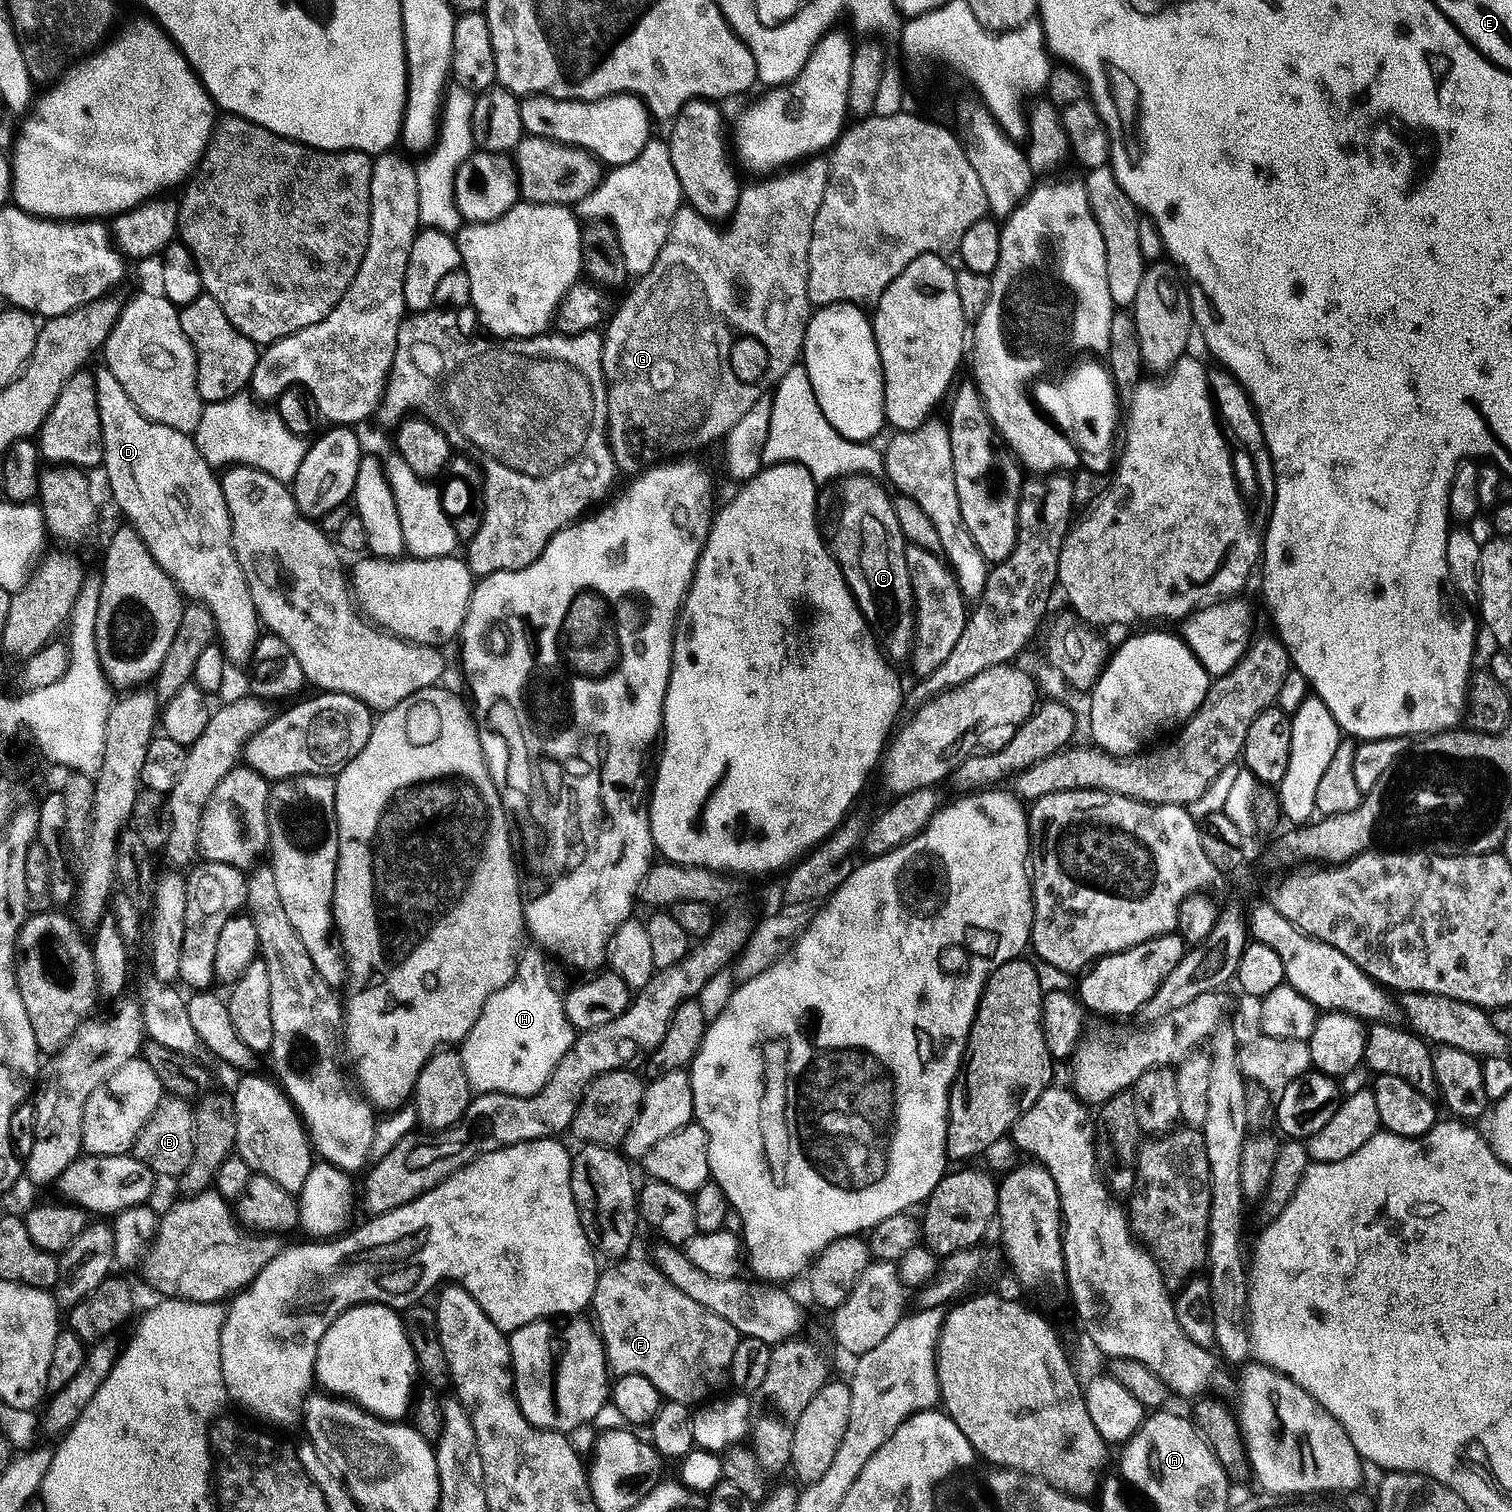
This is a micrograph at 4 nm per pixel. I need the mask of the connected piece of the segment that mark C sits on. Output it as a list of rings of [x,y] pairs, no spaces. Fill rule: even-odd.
[[[864,475],[842,479],[834,489],[836,493],[832,496],[832,505],[822,512],[822,535],[828,550],[838,562],[848,588],[856,599],[856,605],[860,607],[866,622],[875,632],[885,657],[892,662],[907,661],[912,655],[912,647],[916,641],[916,599],[906,562],[910,545],[904,539],[902,526],[898,526],[898,514],[894,514],[892,505],[893,497],[888,496],[889,489],[879,479]]]

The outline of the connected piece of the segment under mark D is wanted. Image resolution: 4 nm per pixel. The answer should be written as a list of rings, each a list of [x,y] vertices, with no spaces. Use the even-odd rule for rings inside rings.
[[[100,366],[100,369],[98,369],[98,370],[95,369],[94,375],[95,375],[95,379],[96,379],[98,410],[100,411],[100,414],[101,414],[101,438],[103,440],[103,450],[104,450],[104,458],[103,458],[102,468],[103,468],[103,471],[105,471],[105,470],[108,471],[108,484],[109,484],[110,487],[112,487],[112,496],[113,496],[114,499],[116,499],[116,504],[117,504],[118,507],[120,507],[121,514],[124,515],[126,519],[128,519],[128,520],[125,520],[125,521],[127,521],[127,523],[130,525],[130,527],[134,531],[136,531],[137,534],[142,538],[142,542],[150,550],[150,554],[158,562],[158,566],[162,566],[162,570],[166,570],[166,574],[169,576],[169,578],[171,578],[171,580],[174,581],[174,583],[176,583],[176,586],[177,586],[177,588],[180,589],[181,593],[183,593],[183,595],[185,597],[187,597],[187,599],[189,601],[195,602],[197,605],[208,608],[210,610],[210,614],[214,614],[214,618],[216,619],[216,630],[217,630],[217,633],[219,633],[218,640],[219,640],[219,643],[223,647],[223,652],[224,652],[224,655],[227,659],[227,663],[229,665],[232,665],[232,666],[234,666],[234,664],[247,665],[249,663],[249,661],[251,661],[252,655],[254,655],[254,653],[256,653],[256,641],[259,640],[261,635],[262,635],[262,625],[261,625],[261,622],[260,622],[260,616],[258,615],[258,613],[256,613],[256,607],[254,606],[254,598],[251,596],[251,594],[249,594],[249,592],[244,590],[244,589],[247,589],[248,583],[246,582],[246,574],[242,570],[242,566],[240,565],[240,563],[238,562],[238,558],[234,554],[234,546],[232,545],[232,519],[230,518],[230,510],[226,506],[226,498],[224,497],[224,491],[222,490],[222,486],[220,485],[221,479],[217,476],[217,473],[214,471],[213,467],[208,464],[206,458],[203,457],[203,455],[200,452],[198,446],[196,445],[195,439],[193,439],[193,437],[191,435],[189,435],[189,433],[179,432],[178,430],[174,430],[170,426],[162,426],[158,422],[154,422],[150,418],[146,418],[143,414],[141,414],[140,411],[138,411],[137,408],[134,406],[134,402],[130,402],[130,398],[126,394],[126,390],[122,390],[122,386],[118,382],[118,378],[114,378],[114,374],[110,371],[110,369],[107,368],[107,366]],[[236,587],[240,587],[240,590],[244,590],[244,591],[240,591],[241,593],[240,592],[224,592],[224,591],[227,590],[227,588],[236,588]],[[232,616],[240,616],[241,622],[244,623],[246,627],[248,627],[248,636],[249,636],[250,640],[246,641],[245,644],[239,644],[238,641],[232,640],[232,636],[231,636],[230,633],[224,632],[224,631],[227,630],[228,623],[231,622]]]

